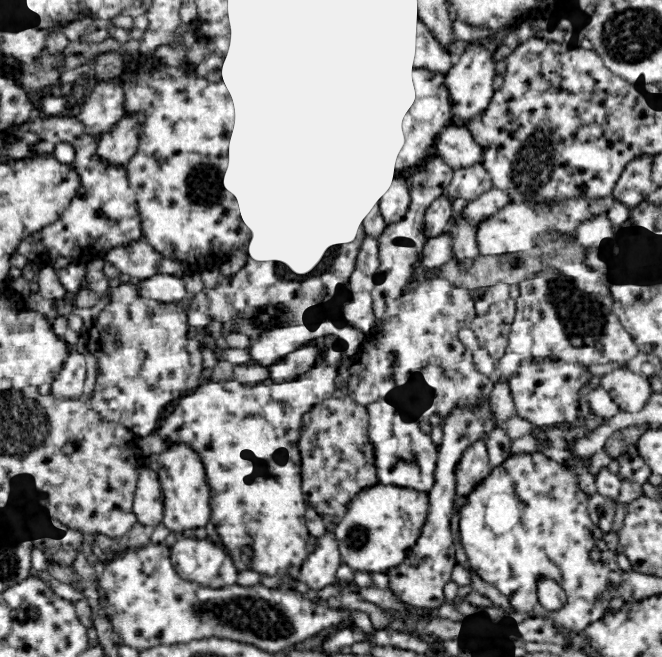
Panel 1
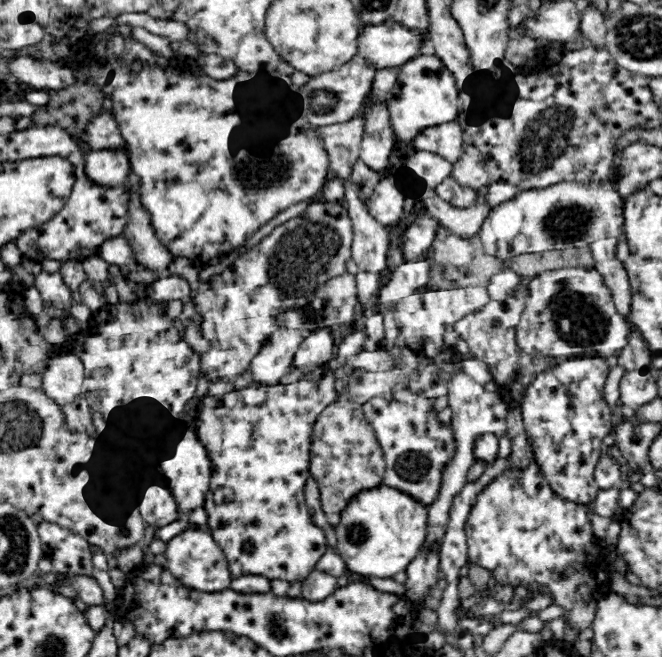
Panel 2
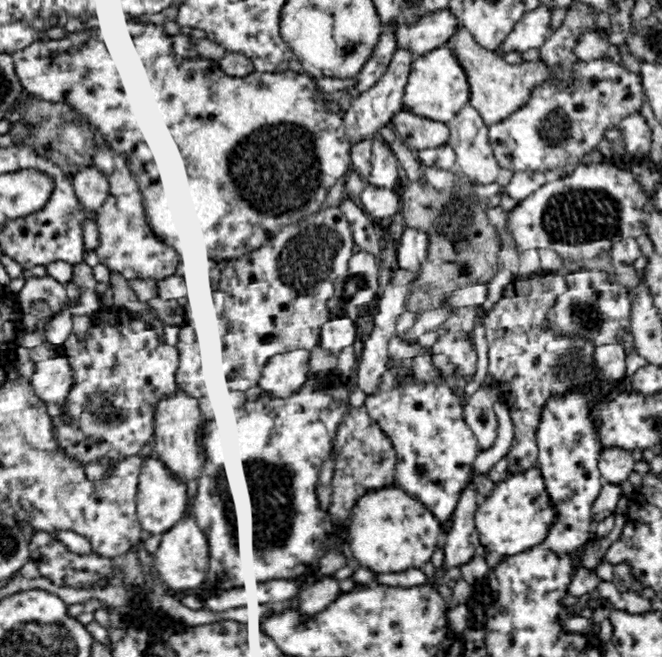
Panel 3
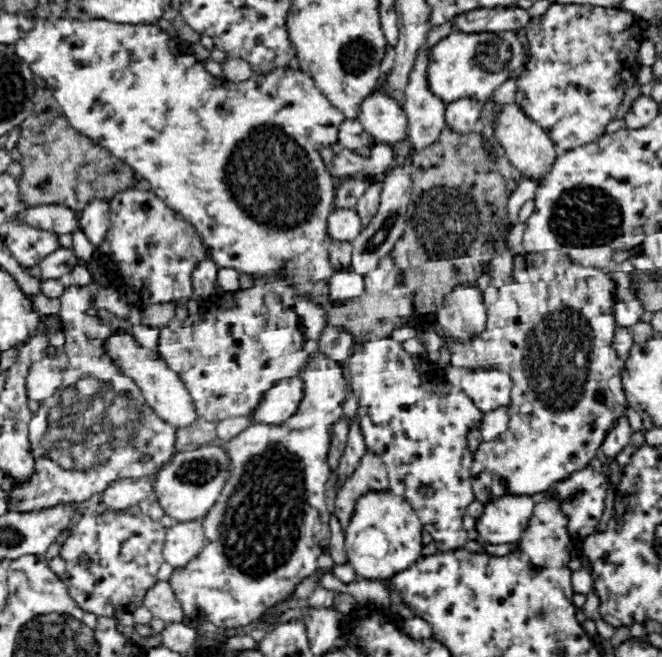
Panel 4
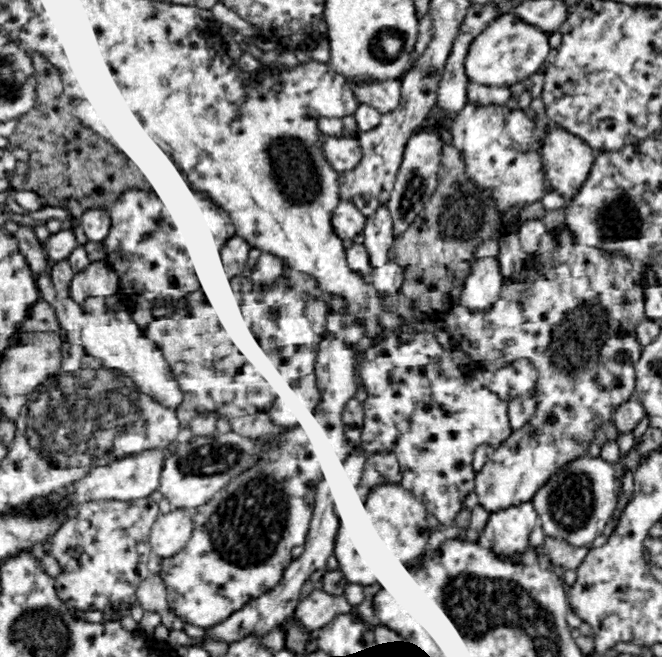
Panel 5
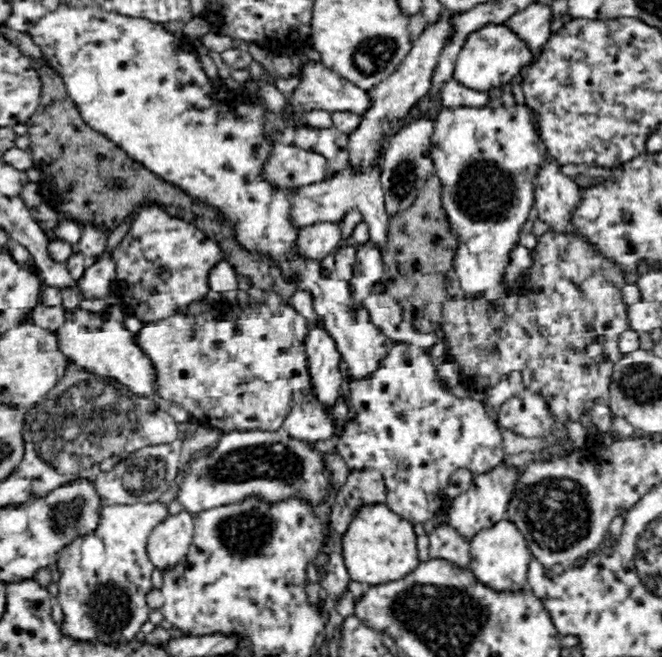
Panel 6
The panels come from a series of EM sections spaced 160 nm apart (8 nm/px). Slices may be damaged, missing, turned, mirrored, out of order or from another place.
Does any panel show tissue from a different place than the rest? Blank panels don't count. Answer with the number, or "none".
none

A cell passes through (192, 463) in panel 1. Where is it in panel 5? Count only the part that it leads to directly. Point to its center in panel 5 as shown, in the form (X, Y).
(113, 337)

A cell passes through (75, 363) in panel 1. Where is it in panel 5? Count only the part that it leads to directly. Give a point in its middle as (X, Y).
(21, 369)

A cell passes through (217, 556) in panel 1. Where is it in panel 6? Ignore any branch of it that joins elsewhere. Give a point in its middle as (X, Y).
(169, 542)

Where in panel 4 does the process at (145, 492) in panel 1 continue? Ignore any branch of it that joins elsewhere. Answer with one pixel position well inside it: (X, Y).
(187, 488)

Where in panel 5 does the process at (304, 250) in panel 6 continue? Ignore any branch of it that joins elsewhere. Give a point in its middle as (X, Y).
(347, 221)

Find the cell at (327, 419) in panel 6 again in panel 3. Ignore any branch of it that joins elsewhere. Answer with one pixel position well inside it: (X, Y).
(285, 374)

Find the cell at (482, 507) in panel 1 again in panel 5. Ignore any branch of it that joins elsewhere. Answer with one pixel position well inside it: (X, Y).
(507, 532)

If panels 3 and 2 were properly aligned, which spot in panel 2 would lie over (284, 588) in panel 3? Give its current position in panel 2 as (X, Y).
(279, 589)

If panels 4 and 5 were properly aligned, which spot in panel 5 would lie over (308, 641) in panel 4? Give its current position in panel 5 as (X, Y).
(288, 640)

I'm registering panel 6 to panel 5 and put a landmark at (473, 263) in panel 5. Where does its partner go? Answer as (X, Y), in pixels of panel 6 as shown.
(459, 275)

